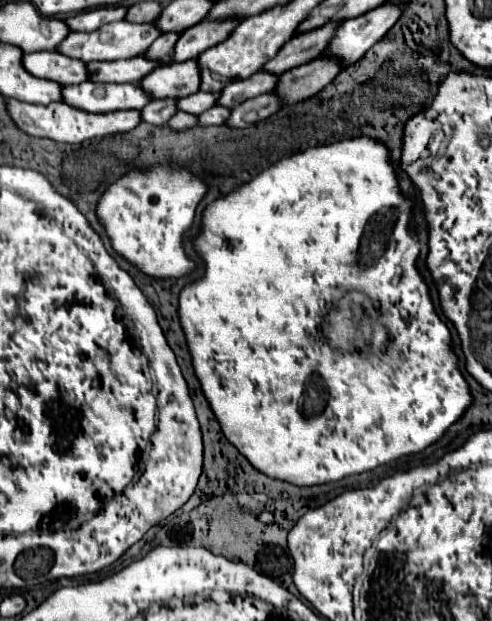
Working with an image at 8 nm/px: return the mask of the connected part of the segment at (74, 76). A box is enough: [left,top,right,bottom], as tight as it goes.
[23,52,87,84]

